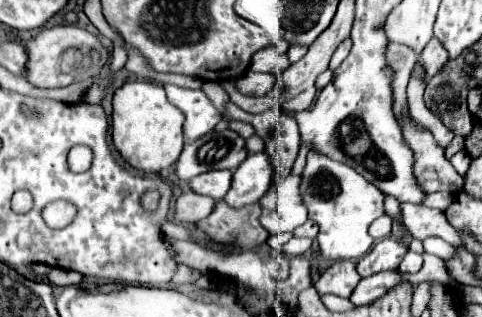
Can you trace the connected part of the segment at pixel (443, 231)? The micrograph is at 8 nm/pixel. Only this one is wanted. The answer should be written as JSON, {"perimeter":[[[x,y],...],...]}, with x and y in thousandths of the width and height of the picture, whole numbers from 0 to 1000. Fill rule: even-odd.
{"perimeter":[[[830,640],[830,672],[834,672],[834,697],[838,697],[842,722],[855,735],[859,754],[880,760],[884,748],[913,748],[942,779],[967,785],[963,767],[954,767],[950,735],[925,697],[925,685],[913,659],[888,659],[888,653],[855,647],[855,640]]]}

